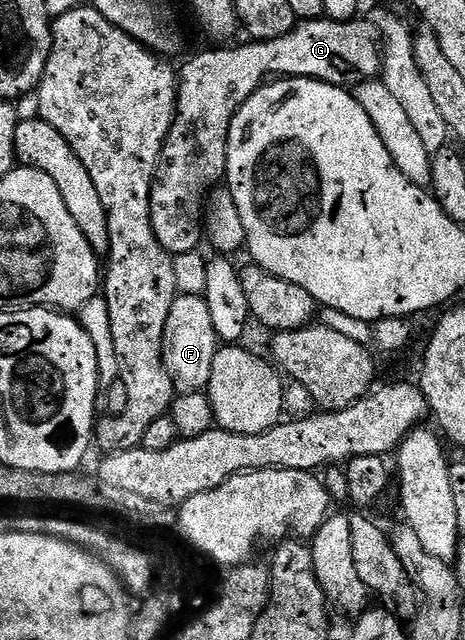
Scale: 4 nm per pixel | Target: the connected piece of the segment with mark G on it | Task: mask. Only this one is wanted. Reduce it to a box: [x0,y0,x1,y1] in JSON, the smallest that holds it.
[149,18,382,256]

